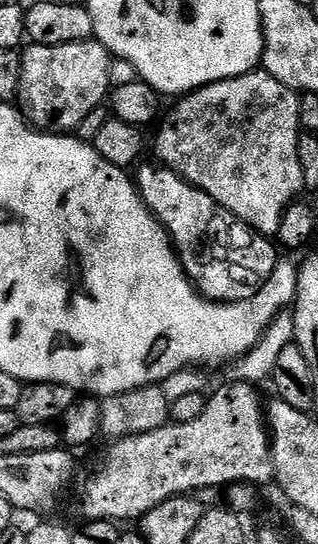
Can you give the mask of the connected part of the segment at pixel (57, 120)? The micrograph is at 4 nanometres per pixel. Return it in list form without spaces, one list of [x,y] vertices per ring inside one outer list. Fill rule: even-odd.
[[[94,38],[85,42],[69,42],[65,46],[28,43],[19,57],[21,78],[17,107],[23,119],[41,132],[74,133],[85,117],[108,99],[113,88],[109,78],[112,59],[104,44]]]

